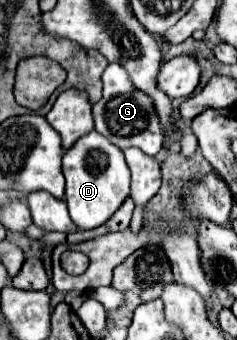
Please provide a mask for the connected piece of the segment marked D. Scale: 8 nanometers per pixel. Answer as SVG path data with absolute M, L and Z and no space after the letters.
M91 130L87 136L81 136L63 154L63 174L67 180L65 202L69 206L71 220L79 230L91 230L105 224L129 196L131 174L123 152L95 130Z

